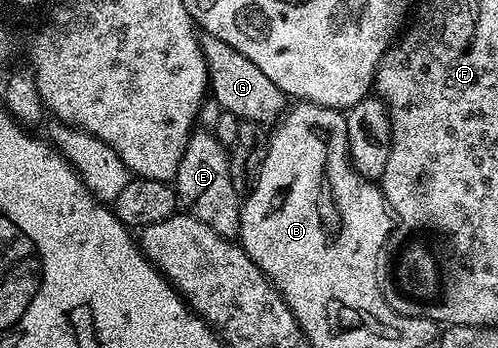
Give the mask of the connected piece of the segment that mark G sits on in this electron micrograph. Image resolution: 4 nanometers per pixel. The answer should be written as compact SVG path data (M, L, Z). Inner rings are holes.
M209 34L202 39L202 43L207 81L213 98L215 94L216 107L249 122L278 122L289 106L289 99L281 92L281 88L277 88L277 84L273 84L273 80L269 80L269 76L265 76L265 72L261 72L253 60L249 60L249 56L241 56L241 52L225 44L225 40L217 40L217 36Z

